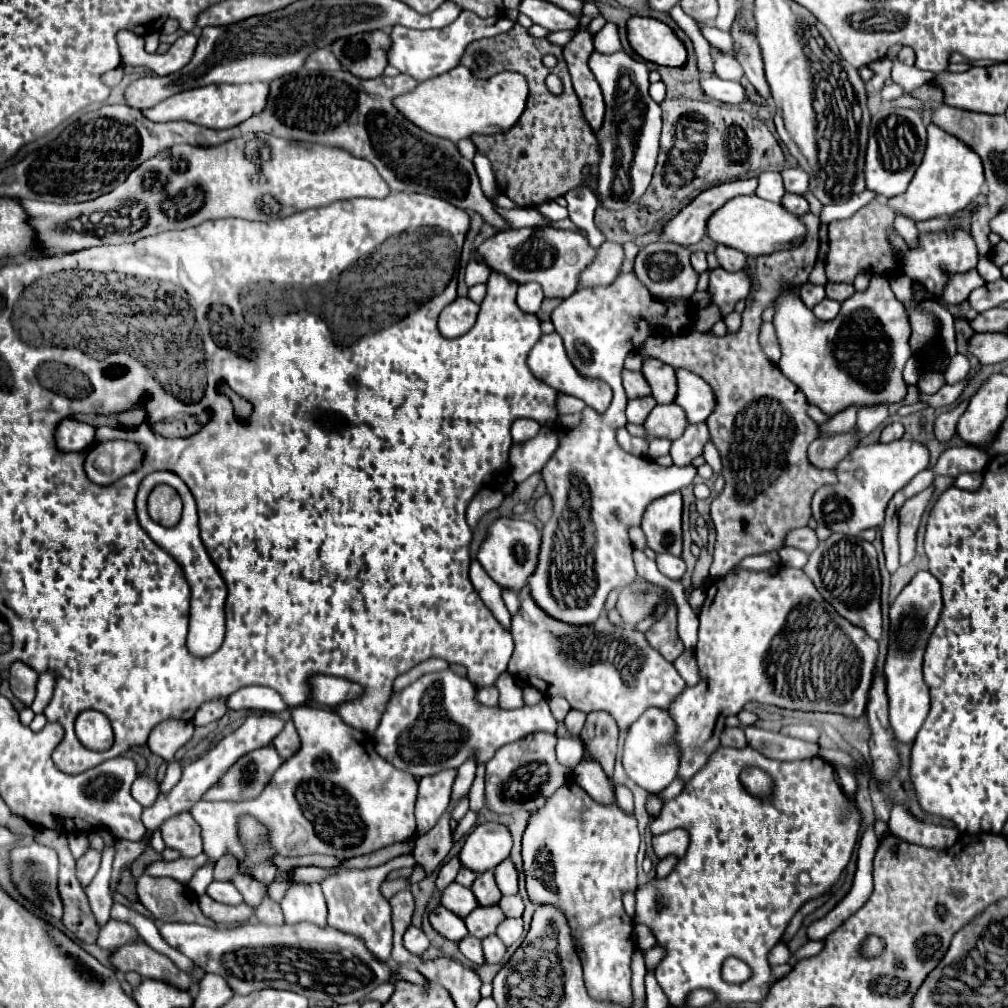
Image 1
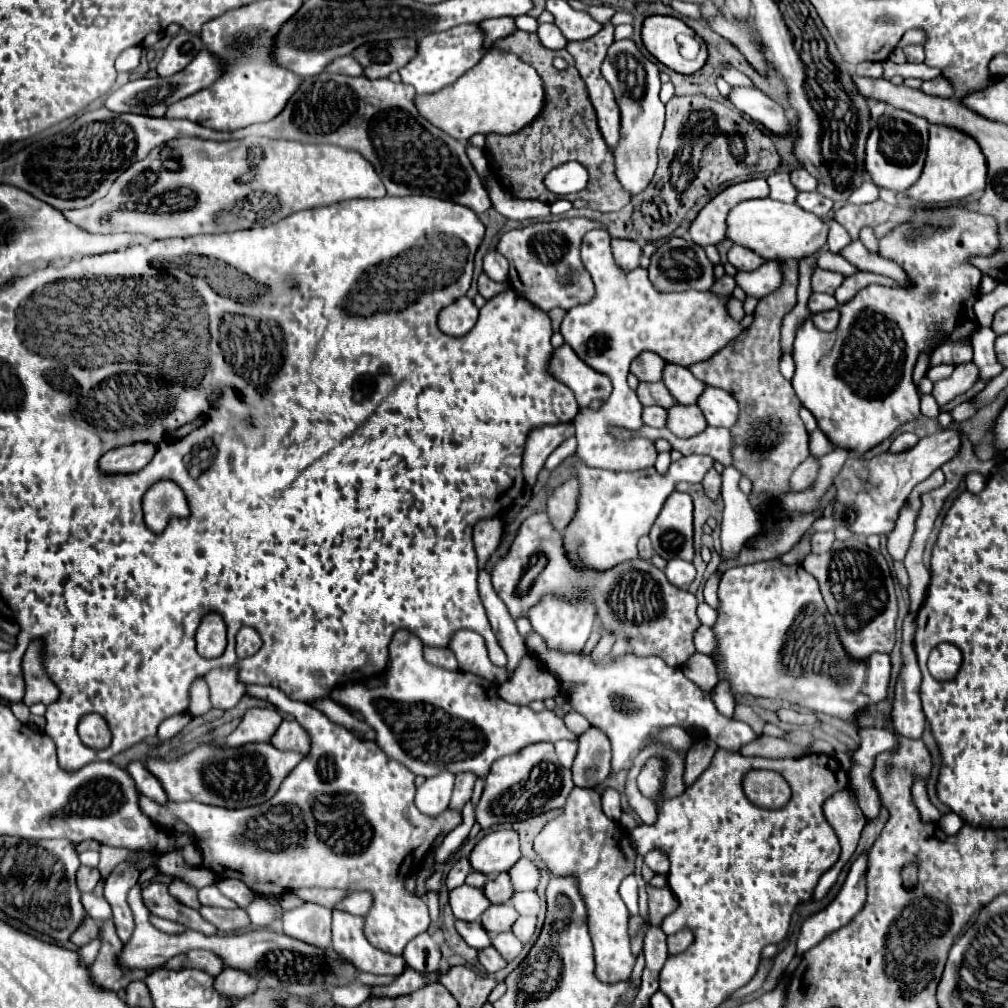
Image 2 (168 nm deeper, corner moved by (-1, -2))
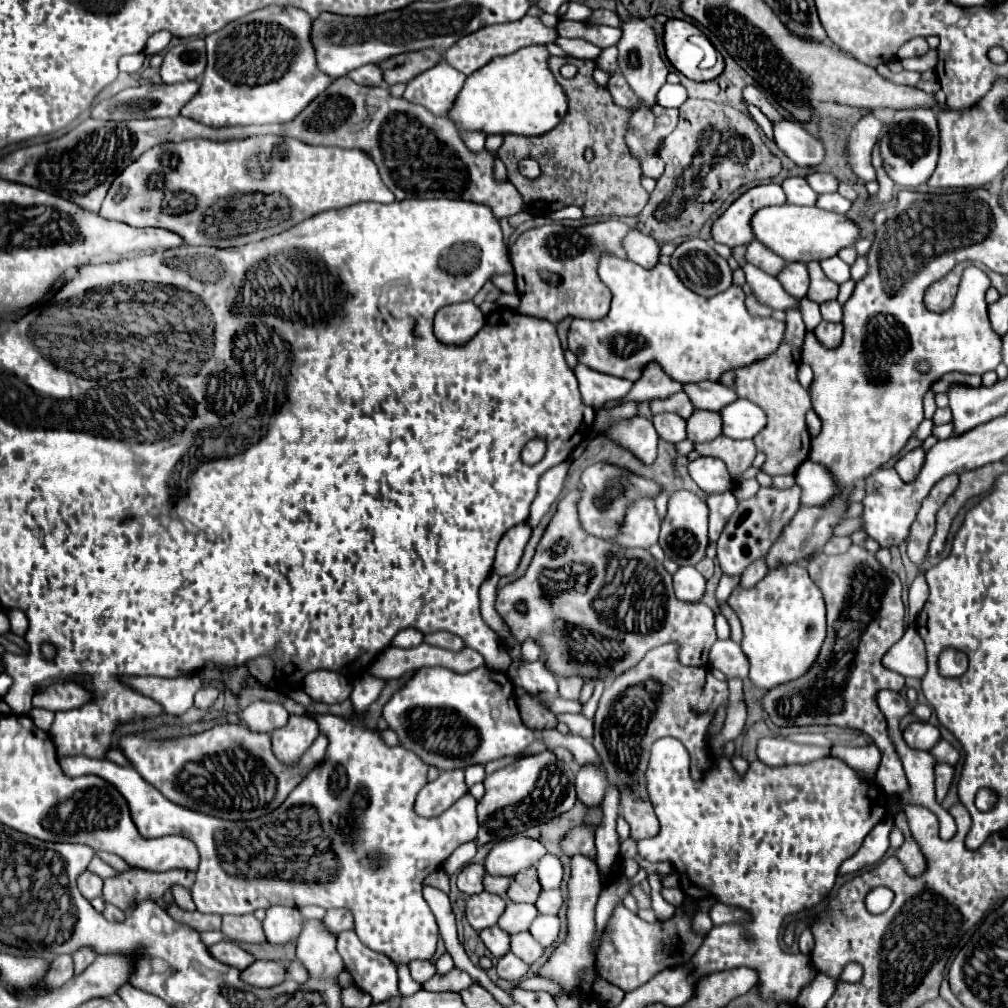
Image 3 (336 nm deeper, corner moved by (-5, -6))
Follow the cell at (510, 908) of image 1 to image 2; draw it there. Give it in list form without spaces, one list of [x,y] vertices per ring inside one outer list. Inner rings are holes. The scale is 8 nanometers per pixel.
[[[530,890],[530,892],[516,892],[514,898],[508,902],[512,906],[516,906],[516,910],[522,914],[522,916],[534,916],[540,912],[540,896],[536,890]]]

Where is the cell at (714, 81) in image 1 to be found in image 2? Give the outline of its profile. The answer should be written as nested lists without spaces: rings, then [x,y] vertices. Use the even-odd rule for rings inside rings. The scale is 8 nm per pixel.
[[[732,88],[730,102],[750,116],[754,122],[762,124],[776,136],[790,136],[792,126],[784,114],[784,108],[762,94],[758,88]]]

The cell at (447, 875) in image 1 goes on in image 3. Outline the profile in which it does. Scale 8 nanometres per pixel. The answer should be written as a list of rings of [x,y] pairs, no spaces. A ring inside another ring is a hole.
[[[468,864],[460,870],[458,874],[458,890],[472,896],[472,894],[478,894],[482,892],[482,876],[486,874],[484,866],[482,864]]]

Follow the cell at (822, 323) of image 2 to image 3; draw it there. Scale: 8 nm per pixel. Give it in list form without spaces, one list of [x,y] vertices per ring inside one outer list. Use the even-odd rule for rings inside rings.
[[[822,320],[822,322],[816,326],[814,334],[816,334],[816,338],[818,338],[824,346],[834,348],[834,346],[838,346],[838,344],[842,342],[842,324],[840,324],[840,322],[834,324],[834,322],[824,322],[824,320]]]

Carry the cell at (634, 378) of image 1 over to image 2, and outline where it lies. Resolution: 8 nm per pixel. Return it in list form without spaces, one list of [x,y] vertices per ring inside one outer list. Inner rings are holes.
[[[642,382],[638,386],[638,400],[642,402],[642,406],[662,406],[662,408],[672,408],[676,404],[676,400],[672,398],[672,394],[668,392],[668,388],[664,386],[664,382]]]

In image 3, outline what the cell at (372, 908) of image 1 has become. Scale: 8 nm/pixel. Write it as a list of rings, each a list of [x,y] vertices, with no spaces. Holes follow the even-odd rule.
[[[344,930],[338,936],[336,950],[344,960],[344,968],[352,974],[354,984],[368,992],[374,1002],[398,996],[398,966],[390,958],[366,948],[354,930]]]

